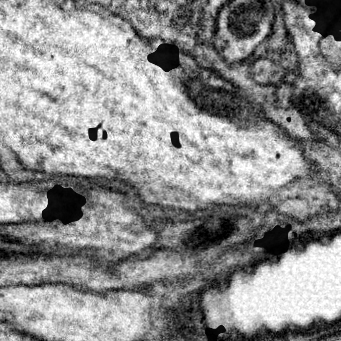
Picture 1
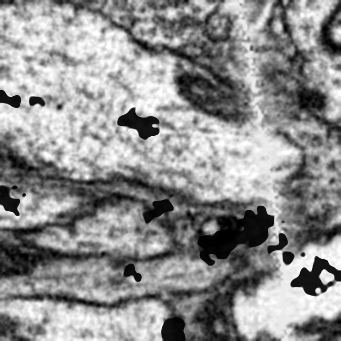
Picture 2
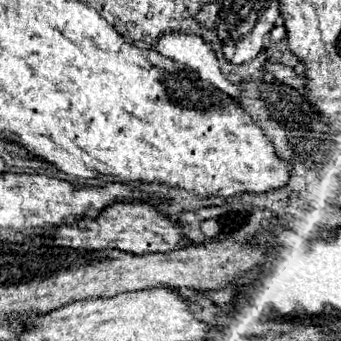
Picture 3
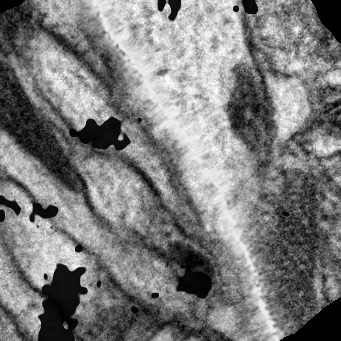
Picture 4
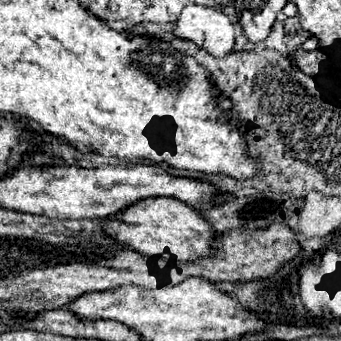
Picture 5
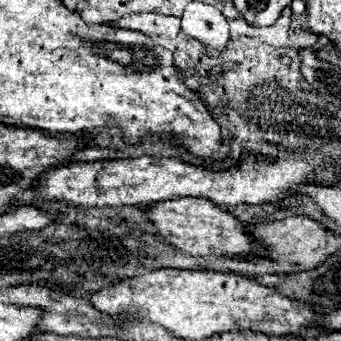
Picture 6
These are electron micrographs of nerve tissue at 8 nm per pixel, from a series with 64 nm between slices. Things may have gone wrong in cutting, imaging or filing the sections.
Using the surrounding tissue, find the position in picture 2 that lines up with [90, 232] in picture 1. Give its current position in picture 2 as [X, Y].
[93, 239]

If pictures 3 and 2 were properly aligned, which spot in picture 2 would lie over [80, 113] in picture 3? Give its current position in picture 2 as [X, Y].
[86, 111]

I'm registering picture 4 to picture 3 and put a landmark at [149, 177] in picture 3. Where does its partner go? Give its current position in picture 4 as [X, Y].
[168, 158]

